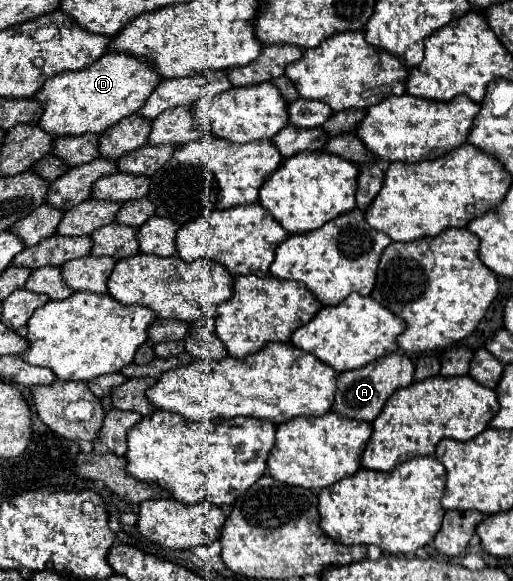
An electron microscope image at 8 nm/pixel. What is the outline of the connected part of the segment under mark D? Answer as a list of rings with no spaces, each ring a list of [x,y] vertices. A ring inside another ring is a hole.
[[[106,52],[94,64],[78,72],[62,72],[44,82],[44,86],[34,94],[34,100],[42,102],[38,126],[52,136],[102,134],[118,120],[134,114],[136,108],[146,102],[158,82],[160,76],[144,60],[128,54]]]

